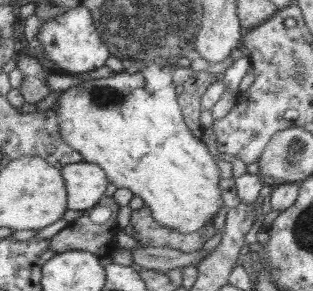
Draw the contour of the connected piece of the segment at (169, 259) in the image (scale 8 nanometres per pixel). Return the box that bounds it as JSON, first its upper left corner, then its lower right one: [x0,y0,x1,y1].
[130,246,201,274]

